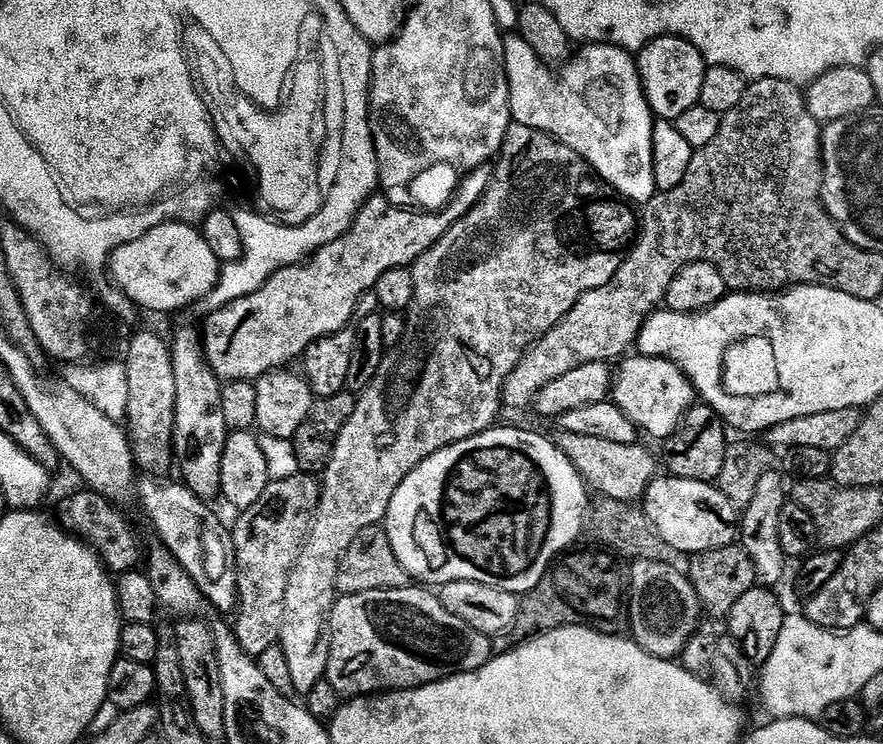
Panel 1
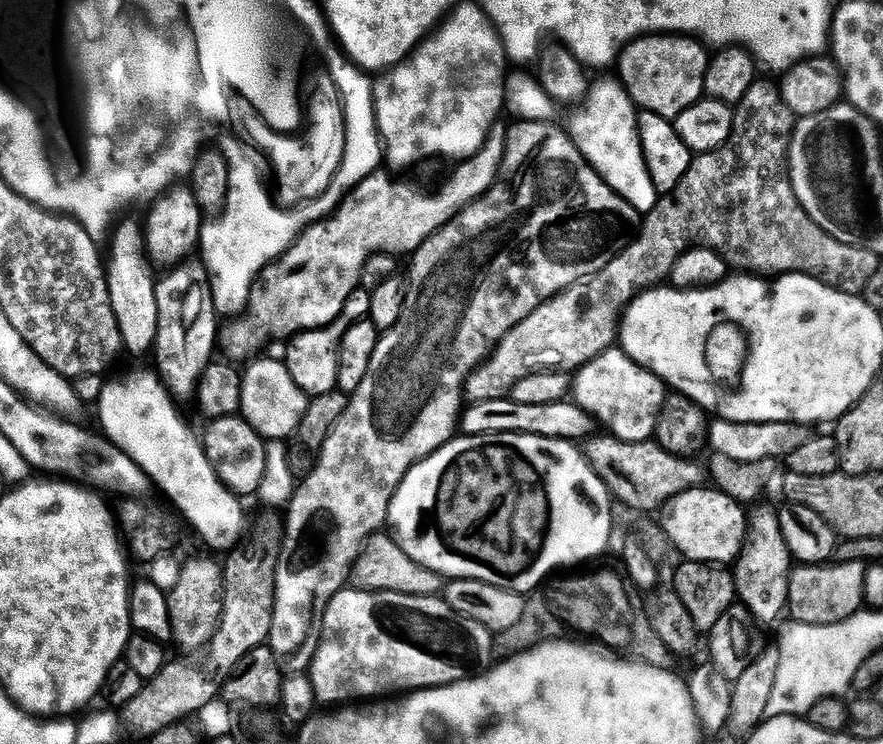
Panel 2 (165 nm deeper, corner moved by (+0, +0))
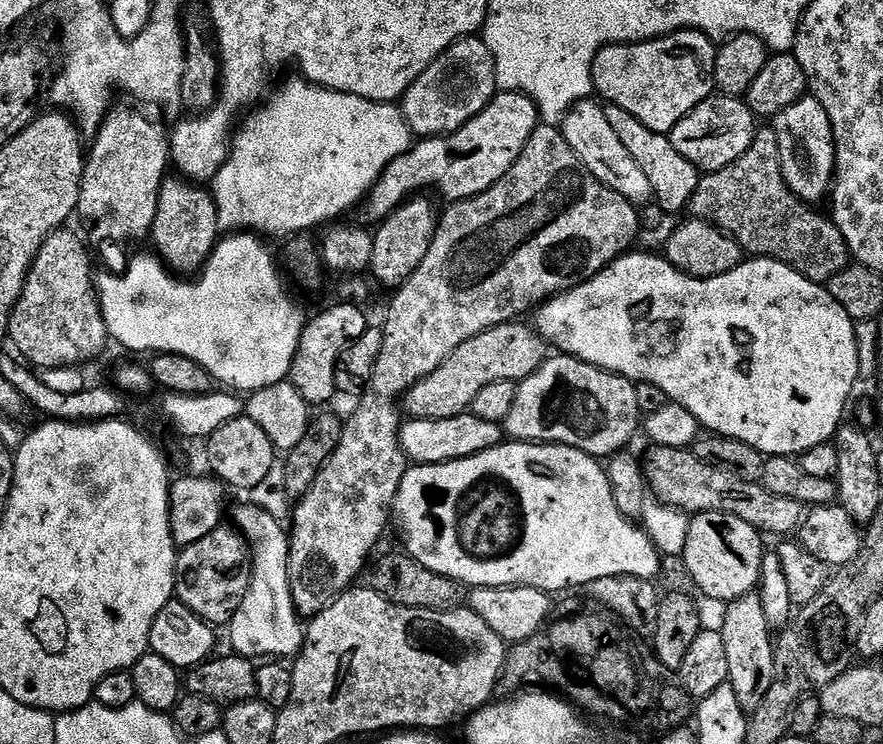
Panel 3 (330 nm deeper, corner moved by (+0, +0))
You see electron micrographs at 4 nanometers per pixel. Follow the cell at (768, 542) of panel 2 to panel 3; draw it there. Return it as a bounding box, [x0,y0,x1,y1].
[719,594,776,714]

